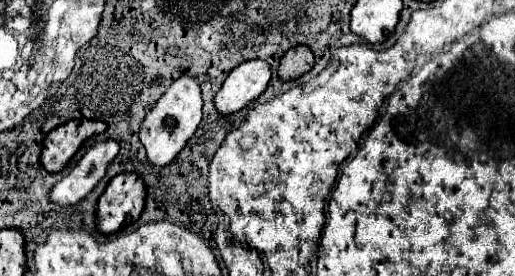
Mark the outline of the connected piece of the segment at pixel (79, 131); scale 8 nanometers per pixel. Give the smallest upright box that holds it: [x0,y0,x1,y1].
[43,120,107,174]

